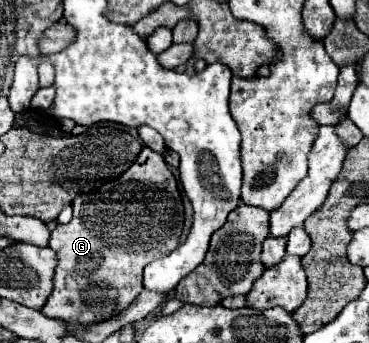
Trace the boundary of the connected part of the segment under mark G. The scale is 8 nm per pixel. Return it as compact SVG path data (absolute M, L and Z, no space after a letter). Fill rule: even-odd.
M144 148L138 160L120 178L104 184L96 192L76 196L72 206L74 218L68 224L58 224L50 236L50 248L58 256L58 268L54 274L54 292L42 312L48 318L66 320L66 324L88 326L110 320L130 306L132 300L144 290L144 266L178 248L184 224L184 206L174 174L166 166L162 154L150 148Z

